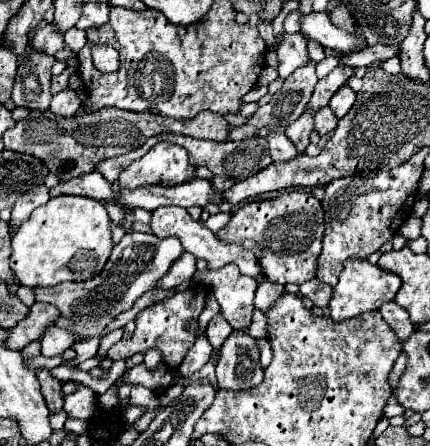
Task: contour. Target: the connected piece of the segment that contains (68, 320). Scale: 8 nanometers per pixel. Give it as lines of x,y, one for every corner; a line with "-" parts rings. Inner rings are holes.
130,233
130,235
124,235
124,239
118,245
114,245
104,271
94,279
84,283
60,283
54,287
34,287
32,291
36,301
44,301
58,307
62,317
56,321
58,327
78,333
80,339
104,337
106,325
116,315
130,309
142,293
154,289
156,281
162,275
166,275
166,271
182,255
182,251
184,249
176,237
158,239
150,233

